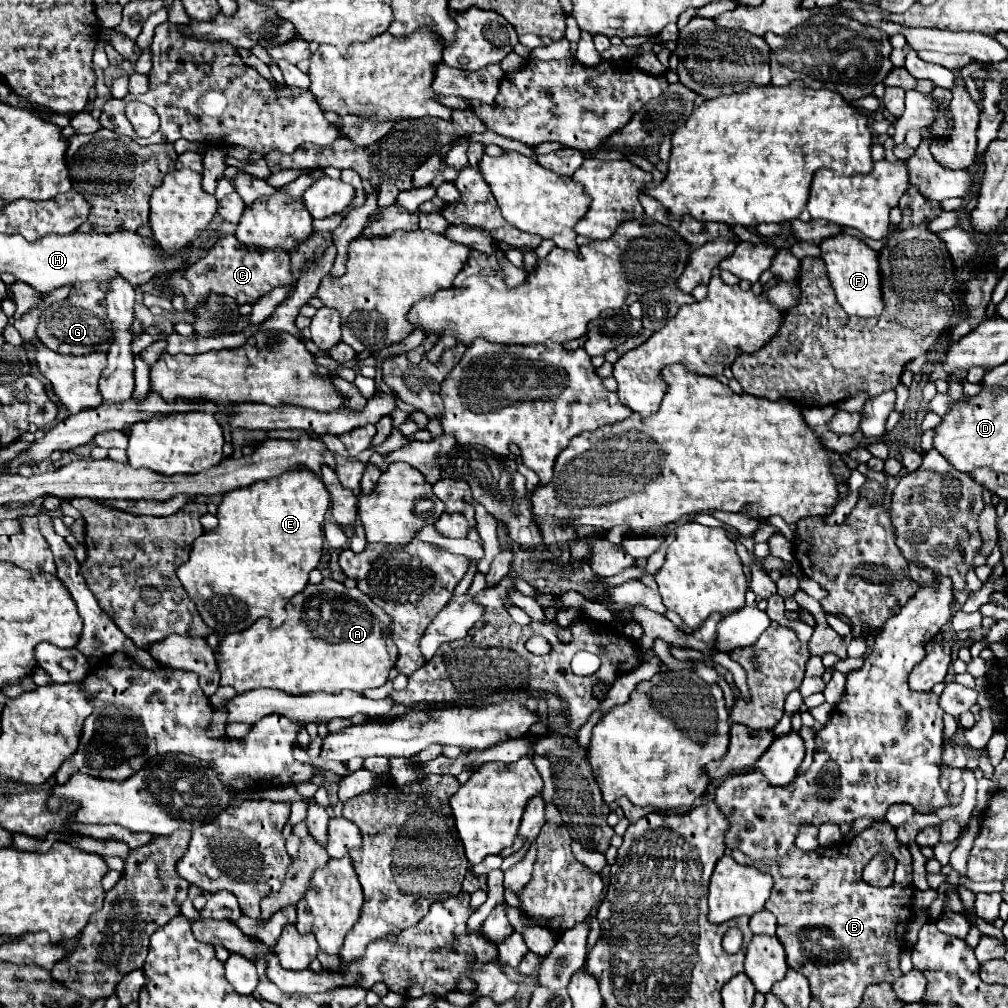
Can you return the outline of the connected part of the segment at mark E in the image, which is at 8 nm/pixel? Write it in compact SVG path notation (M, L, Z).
M305 468L225 494L217 512L217 530L199 536L189 560L177 568L203 622L223 634L241 632L261 616L269 616L273 628L281 626L285 602L307 586L309 572L321 560L321 524L327 506L325 484Z

